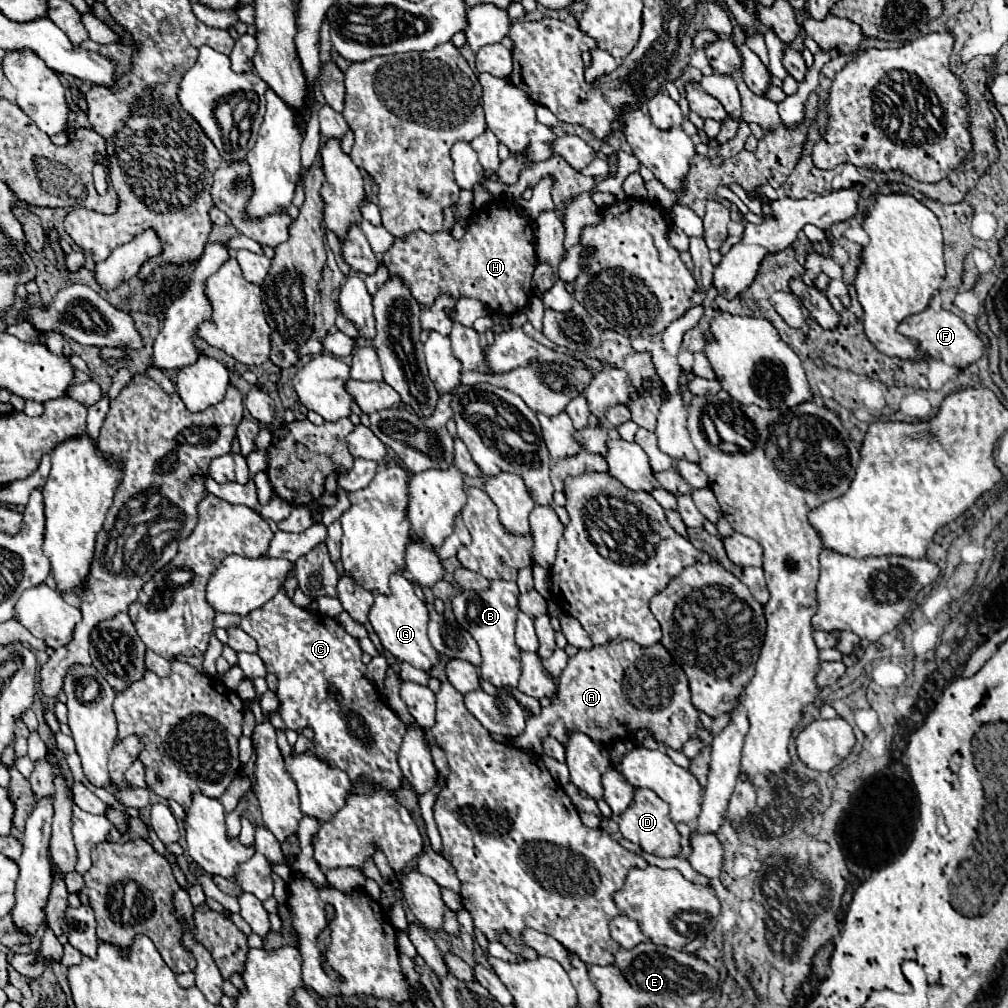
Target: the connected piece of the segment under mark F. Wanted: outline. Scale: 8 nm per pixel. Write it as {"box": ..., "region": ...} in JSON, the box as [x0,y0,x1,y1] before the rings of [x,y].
{"box":[900,307,984,369],"region":[[[928,307],[922,313],[910,315],[902,325],[900,325],[900,333],[906,335],[908,339],[914,339],[920,343],[922,351],[926,351],[932,359],[944,361],[948,365],[956,365],[960,369],[972,365],[974,361],[978,361],[984,355],[984,341],[980,339],[978,331],[970,329],[958,315],[942,309],[942,311],[934,311],[932,307]]]}

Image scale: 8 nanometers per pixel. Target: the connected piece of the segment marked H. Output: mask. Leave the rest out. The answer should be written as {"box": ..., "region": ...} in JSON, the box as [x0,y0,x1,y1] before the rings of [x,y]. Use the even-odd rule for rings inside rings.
{"box":[382,201,538,315],"region":[[[492,201],[484,207],[486,217],[472,217],[466,235],[454,239],[448,231],[426,233],[414,231],[404,239],[396,239],[384,253],[382,265],[388,267],[390,279],[398,277],[410,289],[412,297],[428,309],[438,295],[446,293],[454,299],[472,297],[490,307],[496,315],[514,315],[526,309],[532,291],[532,273],[538,265],[534,251],[534,231],[526,217],[518,209],[510,209],[510,203]],[[456,247],[456,275],[450,267]]]}

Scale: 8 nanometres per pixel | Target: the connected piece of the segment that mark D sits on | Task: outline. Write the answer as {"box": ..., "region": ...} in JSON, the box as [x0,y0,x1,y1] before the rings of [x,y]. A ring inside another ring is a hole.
{"box":[618,789,682,857],"region":[[[636,789],[634,803],[618,817],[618,825],[620,833],[630,841],[640,843],[646,853],[654,853],[658,857],[676,857],[680,851],[682,837],[668,815],[668,805],[650,789]]]}

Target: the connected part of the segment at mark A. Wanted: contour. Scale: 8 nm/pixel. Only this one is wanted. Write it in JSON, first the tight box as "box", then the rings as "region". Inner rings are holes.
{"box":[512,641,700,755],"region":[[[622,641],[578,651],[570,657],[566,669],[558,677],[554,701],[538,715],[530,715],[524,733],[512,741],[518,749],[538,755],[544,733],[556,737],[560,743],[568,743],[568,733],[580,731],[594,739],[594,743],[608,747],[618,735],[618,725],[622,725],[628,735],[644,729],[658,745],[680,751],[700,727],[698,715],[698,709],[690,701],[688,679],[682,667],[660,643],[638,647],[634,641]]]}

